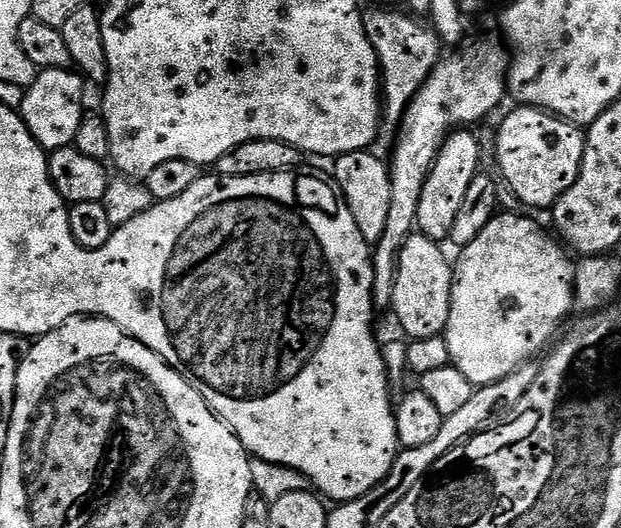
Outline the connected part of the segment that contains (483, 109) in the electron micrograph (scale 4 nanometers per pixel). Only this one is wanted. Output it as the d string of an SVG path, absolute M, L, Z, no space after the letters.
M473 41L451 52L451 57L443 56L439 60L418 94L410 100L396 130L398 138L394 141L394 154L388 157L392 203L384 232L372 246L372 295L379 310L391 308L398 256L404 243L416 232L416 211L420 211L420 194L424 191L424 183L428 183L428 175L436 163L436 155L440 155L440 147L444 147L451 133L463 127L474 127L477 121L484 120L502 100L507 100L506 75L510 72L507 50L494 41Z

